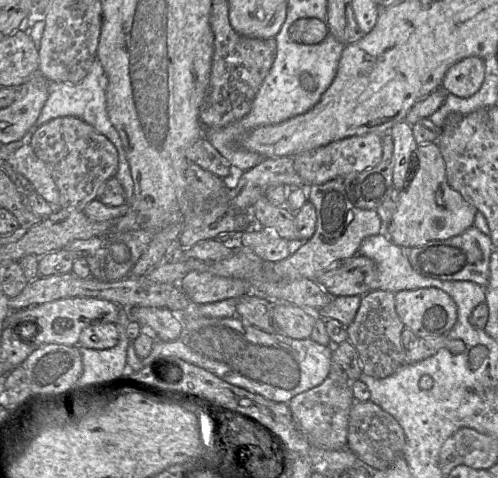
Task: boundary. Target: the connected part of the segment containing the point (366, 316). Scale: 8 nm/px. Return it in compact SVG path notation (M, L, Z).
M373 290L361 297L354 320L348 326L348 340L356 349L363 374L382 379L395 373L404 362L405 348L401 342L404 325L395 309L395 293Z

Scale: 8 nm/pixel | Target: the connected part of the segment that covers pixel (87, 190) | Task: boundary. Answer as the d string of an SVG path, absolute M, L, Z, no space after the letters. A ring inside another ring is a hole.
M58 117L36 128L32 133L30 145L51 172L60 193L60 208L74 208L83 211L91 201L97 199L99 190L106 181L111 177L116 177L118 170L117 149L106 136L77 117Z

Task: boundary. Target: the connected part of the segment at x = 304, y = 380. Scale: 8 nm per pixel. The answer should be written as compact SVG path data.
M183 312L183 318L181 319L183 320L183 329L182 329L180 337L174 341L155 340L151 353L145 359L140 359L136 355L136 352L133 346L133 342L130 342L127 348L127 353L126 353L127 371L136 371L142 368L143 366L151 363L153 360L159 357L174 356L174 357L182 359L188 363L191 363L193 365L196 365L200 368L203 368L211 372L212 374L222 379L223 381L228 382L229 384L245 389L246 391L250 391L252 393L259 394L267 400L278 402L278 403L288 403L293 397L297 396L298 394L301 394L303 392L306 392L310 389L313 389L319 386L327 378L330 372L330 368L332 366L332 352L334 348L334 345L332 344L331 345L321 345L321 344L314 342L311 339L298 340L298 339L287 337L277 332L267 333L265 331L262 331L256 328L255 326L241 319L237 315L231 318L206 318L206 317L187 316L187 312Z

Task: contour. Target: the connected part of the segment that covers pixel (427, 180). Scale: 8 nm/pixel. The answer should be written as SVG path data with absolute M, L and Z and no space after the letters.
M437 142L418 144L416 157L417 172L406 188L399 192L399 203L391 221L384 231L389 239L403 249L410 249L434 240L446 240L457 236L474 224L477 208L460 192L452 188L447 180L446 165Z

